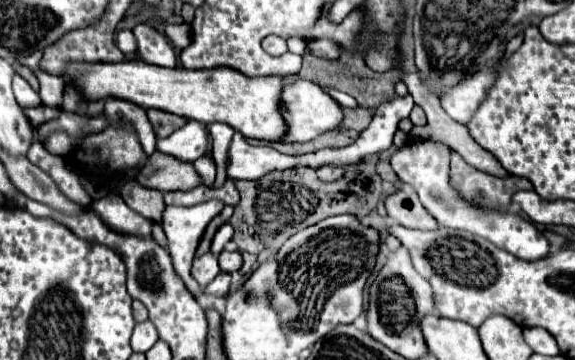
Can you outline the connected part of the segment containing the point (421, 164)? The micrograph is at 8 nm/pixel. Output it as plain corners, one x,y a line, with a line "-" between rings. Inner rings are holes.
408,140
402,148
398,148
392,154
390,164
396,176
418,192
422,206
438,220
438,226
458,228
482,236
490,240
494,246
522,260
540,260
548,256
550,244
534,228
530,220
512,212
498,212
498,210
484,210
480,206
470,206
470,202
464,202
464,198
460,198
460,192
456,192
456,188
450,186
450,146
432,140

